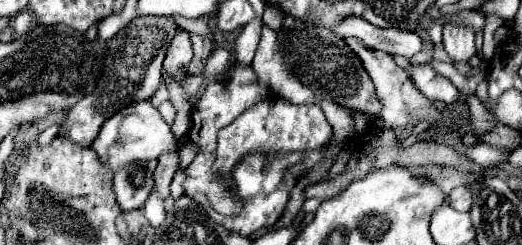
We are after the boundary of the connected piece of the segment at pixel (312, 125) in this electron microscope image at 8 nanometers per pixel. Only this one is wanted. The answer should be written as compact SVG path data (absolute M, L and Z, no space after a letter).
M272 96L262 100L240 114L232 124L224 126L218 132L218 148L216 148L216 162L212 166L212 182L208 184L208 202L224 216L236 216L240 212L240 198L234 194L232 186L232 172L236 164L254 152L268 154L270 152L304 152L324 148L332 140L332 126L324 116L320 104L292 104L282 96Z

